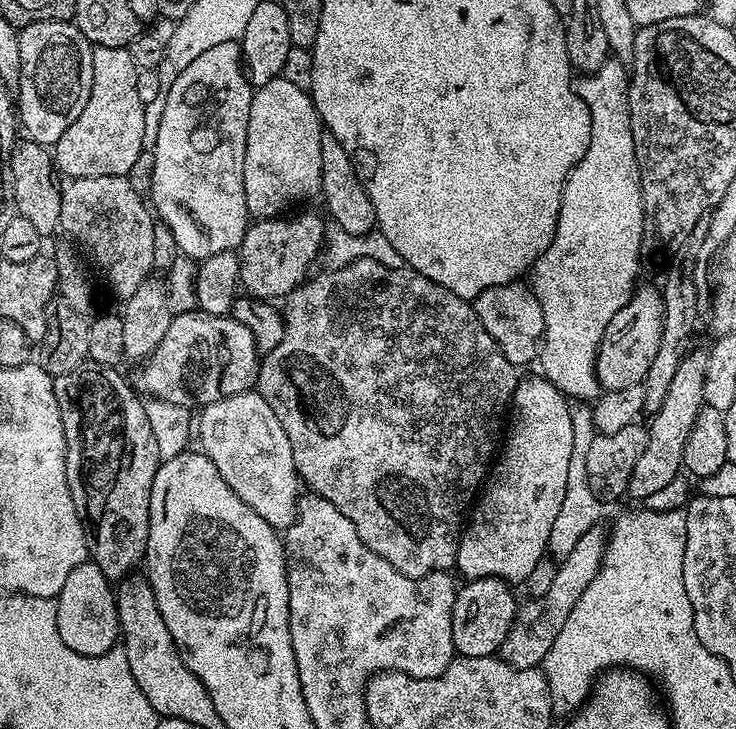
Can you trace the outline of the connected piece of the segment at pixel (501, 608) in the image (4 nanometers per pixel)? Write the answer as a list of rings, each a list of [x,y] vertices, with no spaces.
[[[487,576],[467,581],[457,591],[452,611],[452,641],[459,655],[478,658],[499,653],[502,642],[506,642],[506,634],[510,634],[510,626],[516,621],[518,599],[512,588],[507,580]]]

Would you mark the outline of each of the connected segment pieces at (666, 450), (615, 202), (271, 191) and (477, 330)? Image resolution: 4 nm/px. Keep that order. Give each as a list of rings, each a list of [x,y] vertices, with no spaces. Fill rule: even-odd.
[[[689,351],[681,360],[674,378],[670,382],[670,390],[666,390],[666,399],[662,406],[651,417],[652,424],[647,425],[648,441],[646,450],[642,450],[642,458],[634,466],[634,474],[630,474],[627,495],[633,496],[637,502],[643,502],[664,486],[681,475],[684,467],[684,451],[686,438],[690,438],[690,429],[694,427],[694,418],[698,418],[698,410],[705,407],[704,375],[706,374],[707,351]]]
[[[609,58],[598,70],[579,77],[575,89],[590,110],[590,146],[564,183],[554,238],[530,269],[530,287],[542,306],[544,319],[544,338],[538,353],[539,371],[559,392],[576,402],[592,402],[601,395],[596,377],[596,351],[602,334],[606,334],[606,326],[610,326],[610,318],[630,302],[638,287],[636,275],[640,272],[644,244],[644,207],[634,154],[634,134],[630,134],[629,79],[629,69],[615,58]]]
[[[277,78],[266,82],[266,86],[256,88],[252,94],[250,118],[246,126],[246,162],[244,163],[244,186],[249,215],[267,219],[281,215],[288,206],[316,196],[322,186],[320,116],[311,95],[304,92],[292,80]]]
[[[365,256],[360,260],[349,260],[347,264],[331,270],[333,272],[324,272],[321,276],[313,275],[305,279],[283,301],[284,337],[282,342],[278,342],[278,346],[274,346],[274,350],[263,353],[255,387],[260,396],[266,398],[270,410],[278,414],[282,430],[286,430],[286,438],[290,438],[296,472],[309,493],[326,498],[330,506],[338,506],[338,510],[342,510],[342,514],[346,514],[346,518],[356,524],[358,538],[362,538],[362,542],[366,542],[366,546],[370,546],[374,554],[386,558],[386,562],[390,562],[394,570],[407,576],[448,572],[456,566],[460,533],[466,524],[466,513],[477,499],[476,487],[485,483],[490,465],[497,455],[498,441],[506,424],[504,411],[509,411],[512,395],[516,393],[517,369],[502,354],[498,342],[494,342],[494,338],[486,334],[486,326],[482,326],[475,307],[446,286],[430,282],[430,278],[407,266],[382,266],[382,262]]]

